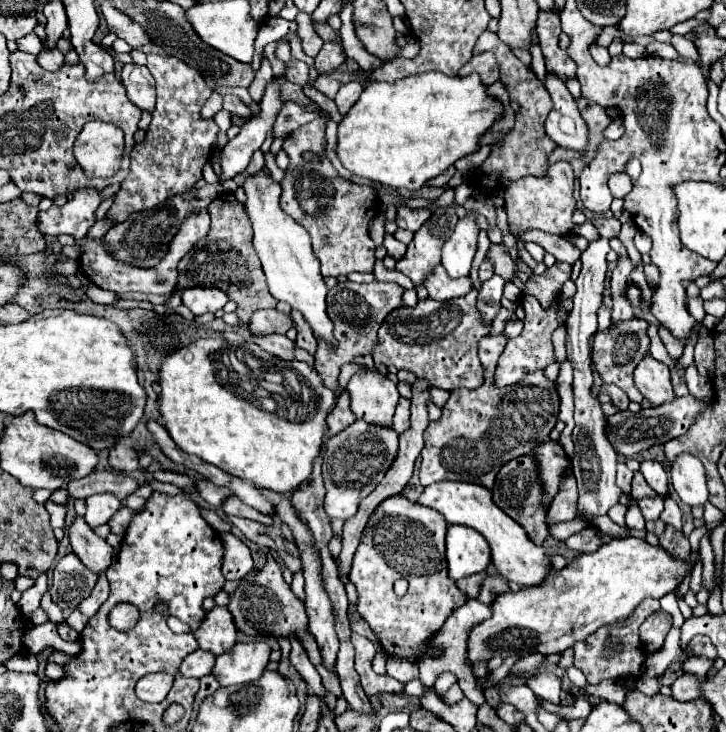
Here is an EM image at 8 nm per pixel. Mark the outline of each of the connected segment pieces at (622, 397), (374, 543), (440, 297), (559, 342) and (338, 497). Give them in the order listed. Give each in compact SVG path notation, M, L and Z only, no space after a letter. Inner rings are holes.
M603 383L603 391L613 399L613 403L617 403L621 409L627 409L627 405L629 405L629 397L619 389L619 387L615 387L615 385L605 385Z
M393 495L385 499L369 517L365 533L353 557L353 569L351 569L349 579L355 583L357 593L359 593L357 611L361 613L361 617L365 617L369 627L381 637L383 647L393 657L397 655L397 657L417 659L423 653L429 653L429 637L437 633L437 629L445 623L451 611L455 611L467 601L467 595L461 593L447 575L445 531L447 531L447 521L441 517L441 513L419 503L411 503L403 495ZM397 579L407 579L409 583L407 595L401 599L393 595L393 583Z
M439 265L435 269L435 273L425 281L425 287L429 291L429 297L437 299L437 301L449 301L453 297L463 297L467 295L473 287L471 287L471 279L469 277L459 277L459 279L451 279L443 265Z
M561 325L561 329L557 329L553 333L553 347L555 347L555 359L561 365L567 357L565 357L565 327Z
M359 419L329 439L323 461L323 481L327 489L325 513L329 519L347 521L357 513L361 497L369 495L375 489L375 485L385 477L387 467L397 457L397 437L399 435L393 429L375 427Z

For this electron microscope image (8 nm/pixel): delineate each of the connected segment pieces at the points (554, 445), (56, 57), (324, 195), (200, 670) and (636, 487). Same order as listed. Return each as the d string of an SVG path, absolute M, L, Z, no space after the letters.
M545 441L533 453L537 453L539 469L541 469L541 483L545 485L545 503L555 497L561 481L561 473L571 467L569 457L565 455L563 447L557 441Z
M43 49L37 55L37 61L39 61L39 65L43 65L43 69L57 71L63 67L63 53L59 49Z
M315 119L293 131L283 141L283 151L289 155L291 163L281 183L281 209L289 213L289 217L293 217L299 225L303 225L311 235L313 253L321 263L321 275L339 277L353 271L371 273L375 263L375 243L369 237L367 227L379 207L377 193L371 187L347 183L341 179L329 159L323 159L321 163L303 161L305 151L325 151L325 119Z
M197 649L197 651L189 653L189 657L183 659L179 671L185 677L197 677L197 679L201 679L203 675L209 675L211 673L213 665L215 665L213 653L205 653L205 651Z
M637 471L635 477L633 477L633 491L631 491L631 495L633 495L635 499L641 499L641 497L657 497L655 489L649 487L649 483L645 481L645 477L643 477L639 471Z

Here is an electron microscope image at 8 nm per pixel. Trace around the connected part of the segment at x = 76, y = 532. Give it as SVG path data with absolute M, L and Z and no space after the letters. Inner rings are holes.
M73 515L73 519L67 525L69 541L73 547L73 553L95 573L107 569L113 561L113 549L111 545L101 539L81 515Z

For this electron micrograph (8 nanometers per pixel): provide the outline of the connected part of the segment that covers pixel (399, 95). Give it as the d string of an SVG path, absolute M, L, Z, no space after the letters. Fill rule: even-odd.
M439 71L393 83L373 81L339 123L335 153L343 167L393 189L419 189L457 159L479 147L479 137L499 119L501 105L487 95L479 75L447 77Z

